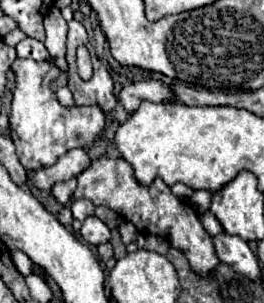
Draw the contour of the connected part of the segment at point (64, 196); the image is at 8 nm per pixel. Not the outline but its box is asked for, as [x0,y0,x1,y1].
[51,179,77,205]

